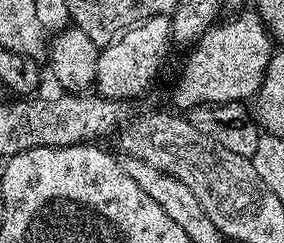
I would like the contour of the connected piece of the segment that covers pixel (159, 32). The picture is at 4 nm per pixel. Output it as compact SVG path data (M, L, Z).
M153 16L135 28L129 28L122 33L113 44L105 45L98 53L98 66L96 68L97 95L106 96L109 100L129 100L137 101L137 96L142 96L150 88L150 83L158 76L158 71L162 68L162 63L166 60L166 55L172 49L172 33L170 31L170 16Z

